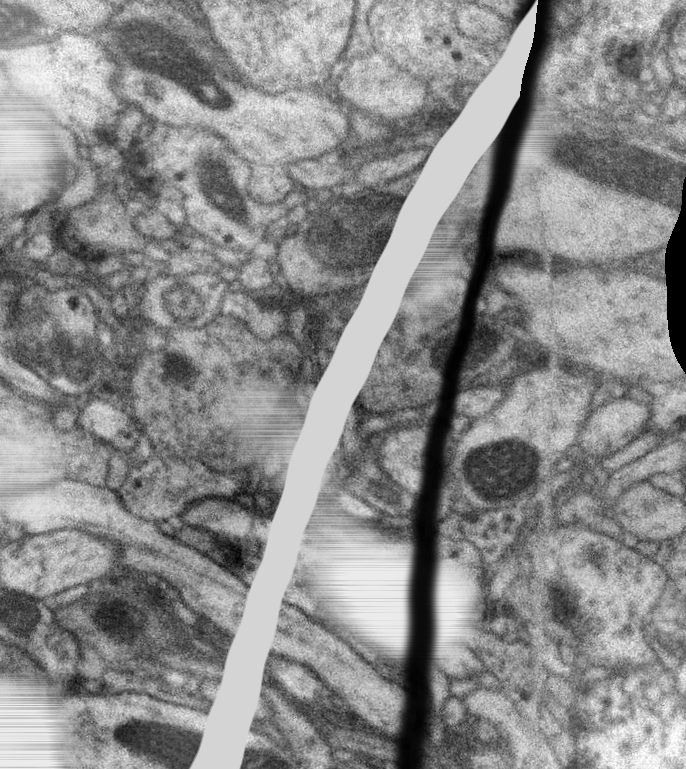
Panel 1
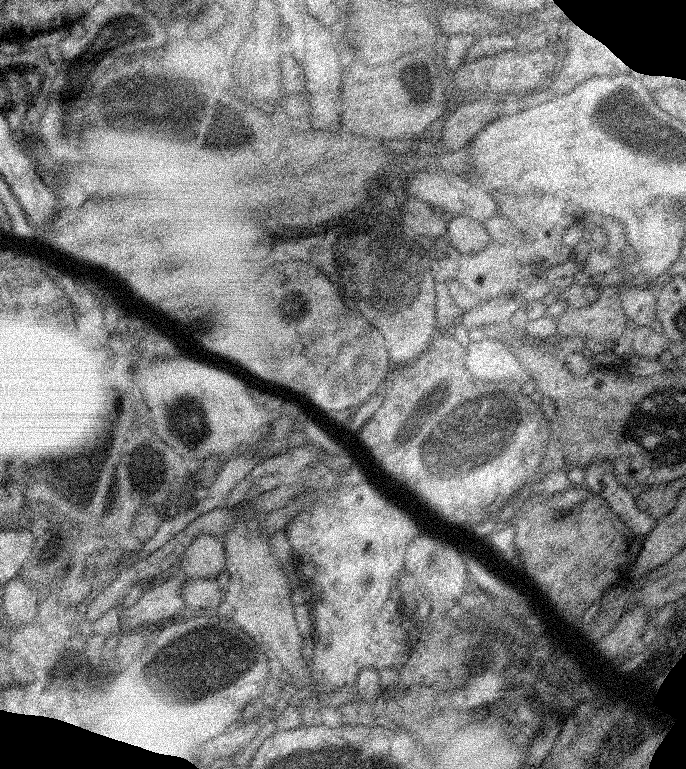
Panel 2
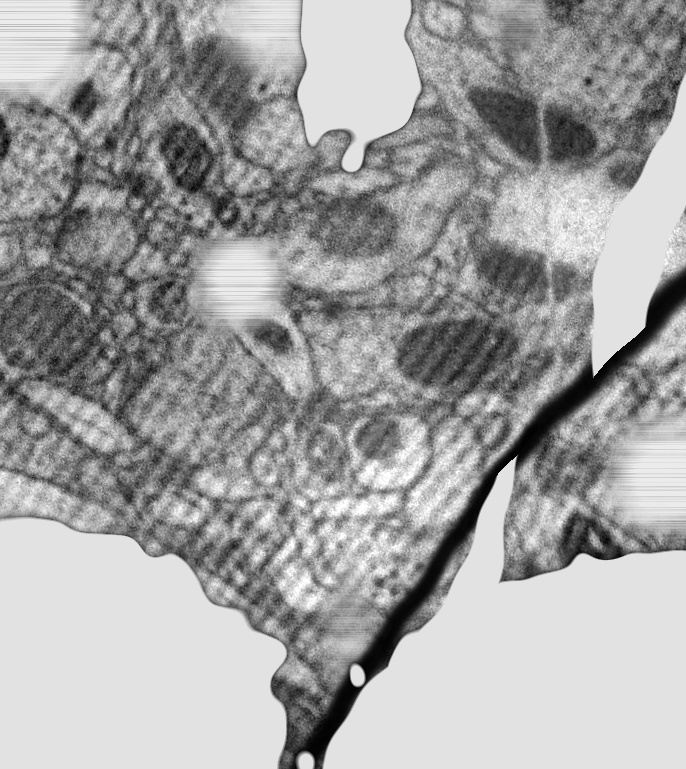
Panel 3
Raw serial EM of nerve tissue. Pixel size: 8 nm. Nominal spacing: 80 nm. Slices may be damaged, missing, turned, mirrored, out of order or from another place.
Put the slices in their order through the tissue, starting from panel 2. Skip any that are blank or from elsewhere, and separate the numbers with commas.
2, 1, 3

